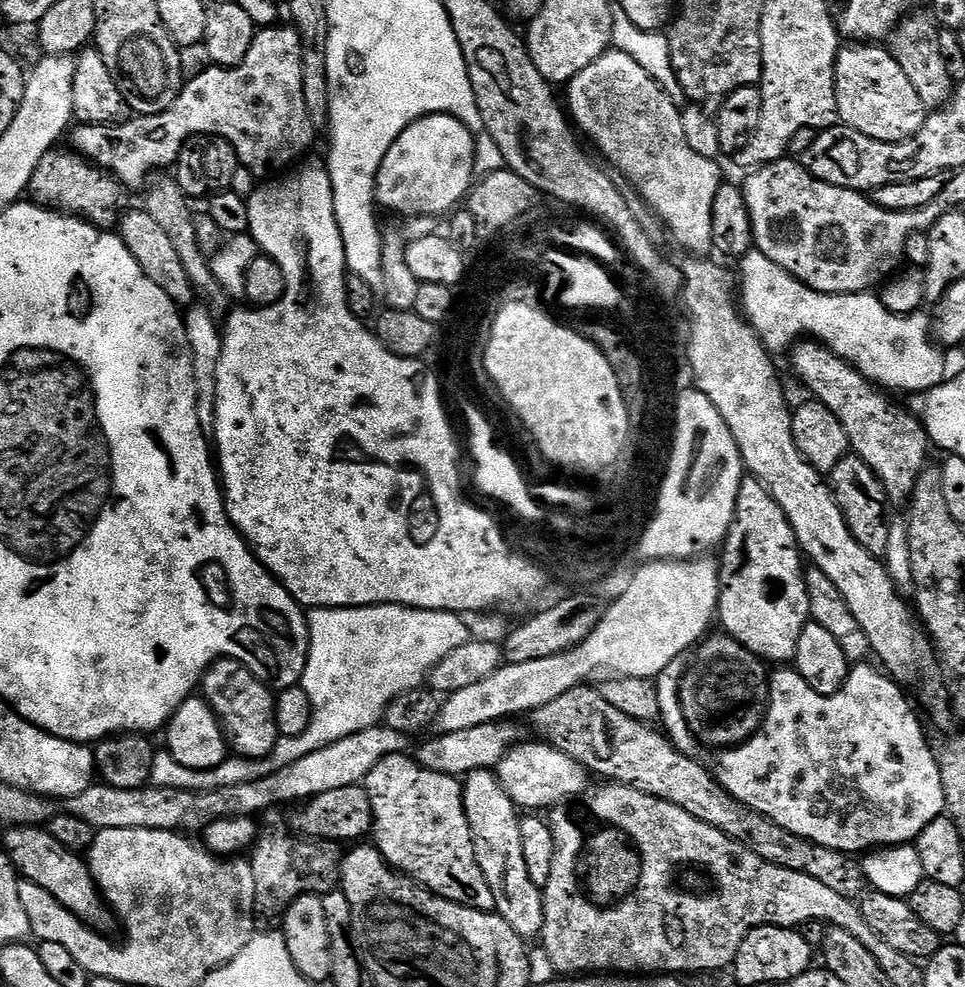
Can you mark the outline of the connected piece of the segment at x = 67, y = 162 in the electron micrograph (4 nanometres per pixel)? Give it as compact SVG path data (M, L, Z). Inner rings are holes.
M71 150L60 151L48 152L46 158L38 162L38 170L34 170L34 178L30 178L27 191L31 203L50 208L53 212L79 216L95 228L115 229L122 213L129 207L129 189L103 168L97 168L91 160L86 160Z

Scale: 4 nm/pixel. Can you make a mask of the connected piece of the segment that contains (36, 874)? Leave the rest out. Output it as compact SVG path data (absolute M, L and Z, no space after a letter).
M12 826L7 829L4 836L3 851L7 852L15 866L17 873L23 879L34 882L42 886L66 910L70 910L81 922L88 927L97 930L108 930L114 924L114 913L104 900L100 897L100 888L96 885L96 880L92 877L90 869L84 865L85 857L77 854L62 846L58 838L54 838L48 833L47 827L44 826Z

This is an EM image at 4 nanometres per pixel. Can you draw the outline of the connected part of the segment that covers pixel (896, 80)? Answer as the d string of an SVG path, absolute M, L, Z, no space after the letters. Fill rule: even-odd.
M844 46L841 47L840 53L836 55L836 114L839 123L845 128L858 130L858 134L866 134L866 138L874 138L878 142L902 142L909 140L918 130L922 130L926 109L922 98L918 98L918 93L914 90L914 85L910 83L910 78L906 78L902 66L893 58L891 51L884 46Z

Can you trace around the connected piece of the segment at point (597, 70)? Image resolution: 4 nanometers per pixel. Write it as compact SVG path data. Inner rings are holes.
M615 50L603 52L593 64L586 66L586 70L582 70L573 79L569 80L566 85L568 91L568 104L566 100L566 112L570 117L571 123L575 125L581 133L592 139L592 144L636 187L636 192L645 200L647 207L654 213L657 221L661 225L668 227L668 232L672 235L672 240L680 248L688 251L687 255L692 258L708 258L713 255L712 246L712 210L714 208L714 194L718 194L722 177L720 177L719 163L710 158L702 158L702 154L694 154L694 150L690 150L690 145L686 142L686 134L682 131L682 118L680 117L681 105L674 103L666 94L666 90L662 90L662 86L658 86L658 82L654 82L654 78L650 78L650 74L646 74L646 70L642 70L642 66L638 66L638 62L634 62L634 58L630 58L630 54L622 54Z

